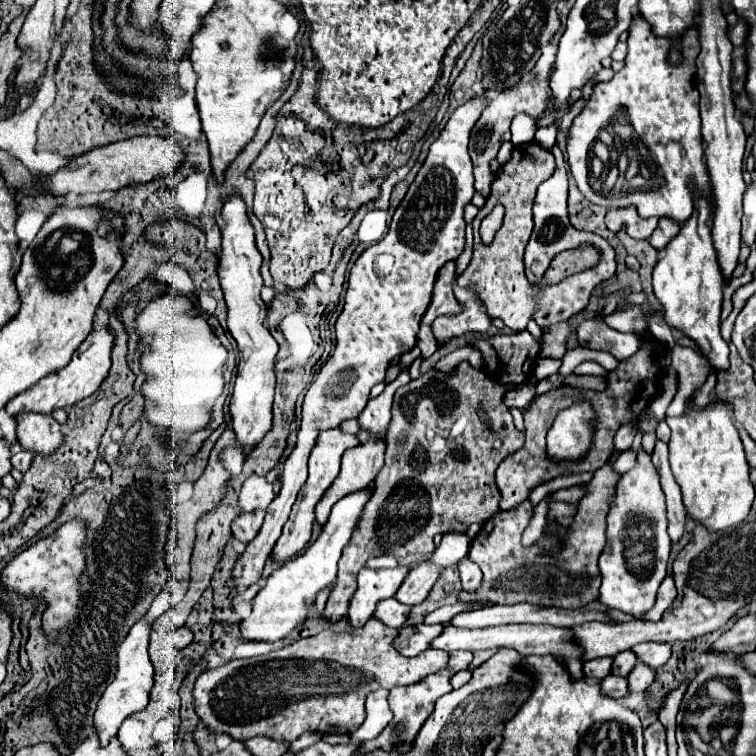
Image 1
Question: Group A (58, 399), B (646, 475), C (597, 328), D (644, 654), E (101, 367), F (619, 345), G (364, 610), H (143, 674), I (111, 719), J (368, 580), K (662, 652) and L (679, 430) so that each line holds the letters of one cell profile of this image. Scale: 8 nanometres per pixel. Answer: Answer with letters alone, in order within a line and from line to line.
A E
B
C F
D K
G J
H I
L

